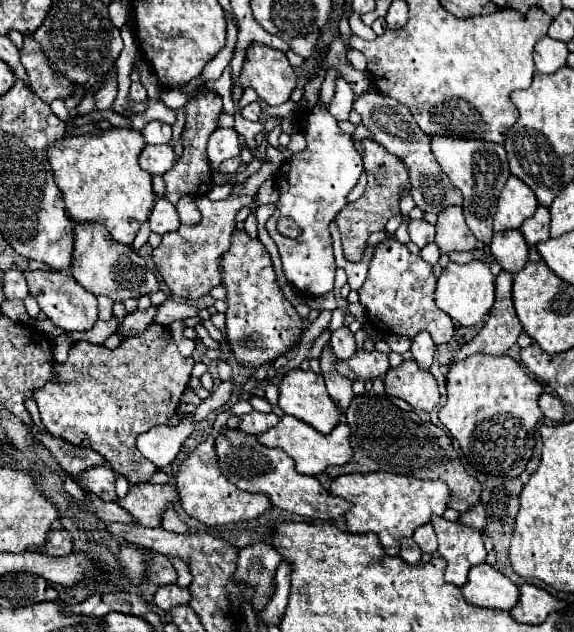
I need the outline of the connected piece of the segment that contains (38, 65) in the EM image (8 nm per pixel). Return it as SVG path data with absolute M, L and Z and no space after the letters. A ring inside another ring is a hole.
M23 34L23 36L25 36L25 44L21 48L21 62L27 70L33 92L47 104L55 98L71 96L75 88L65 78L59 78L55 74L41 46L31 38L31 34Z

